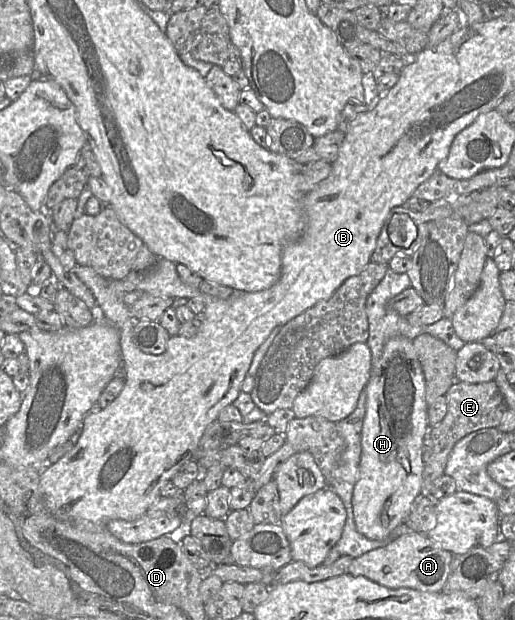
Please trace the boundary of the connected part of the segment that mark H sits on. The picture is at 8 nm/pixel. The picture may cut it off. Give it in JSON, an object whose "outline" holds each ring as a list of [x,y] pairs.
{"outline":[[[396,336],[387,341],[380,359],[372,366],[365,390],[366,413],[361,433],[358,479],[352,495],[353,516],[360,534],[371,540],[386,540],[396,527],[405,523],[412,503],[421,493],[425,465],[422,441],[430,429],[425,400],[425,377],[412,340]]]}

